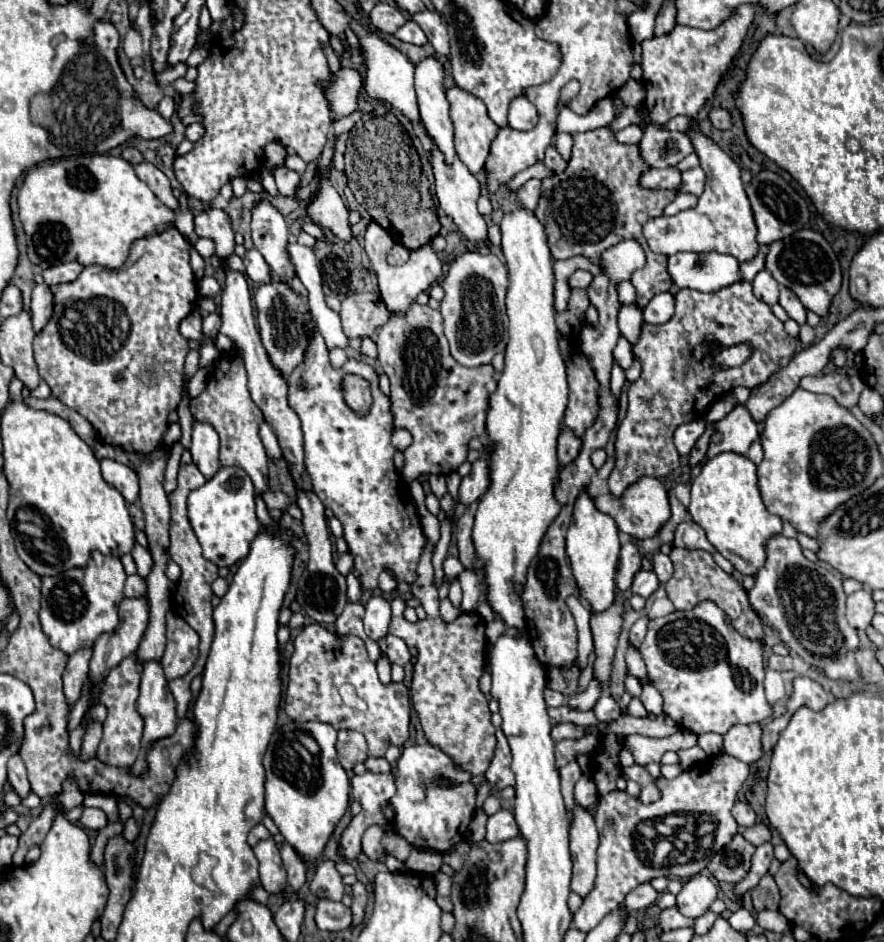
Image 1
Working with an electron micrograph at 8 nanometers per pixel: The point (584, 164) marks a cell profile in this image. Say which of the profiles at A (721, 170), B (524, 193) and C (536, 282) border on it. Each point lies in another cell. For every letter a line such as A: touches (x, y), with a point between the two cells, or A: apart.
A: touches (646, 239)
B: touches (539, 196)
C: touches (545, 234)

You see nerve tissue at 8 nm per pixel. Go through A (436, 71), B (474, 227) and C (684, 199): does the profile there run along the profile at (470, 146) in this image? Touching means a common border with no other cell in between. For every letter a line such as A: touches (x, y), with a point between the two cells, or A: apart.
A: touches (451, 123)
B: touches (466, 166)
C: apart

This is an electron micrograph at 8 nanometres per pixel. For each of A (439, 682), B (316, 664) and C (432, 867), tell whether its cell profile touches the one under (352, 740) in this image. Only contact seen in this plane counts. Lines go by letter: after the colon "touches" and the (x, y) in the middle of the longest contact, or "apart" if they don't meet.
A: apart
B: touches (362, 734)
C: apart

